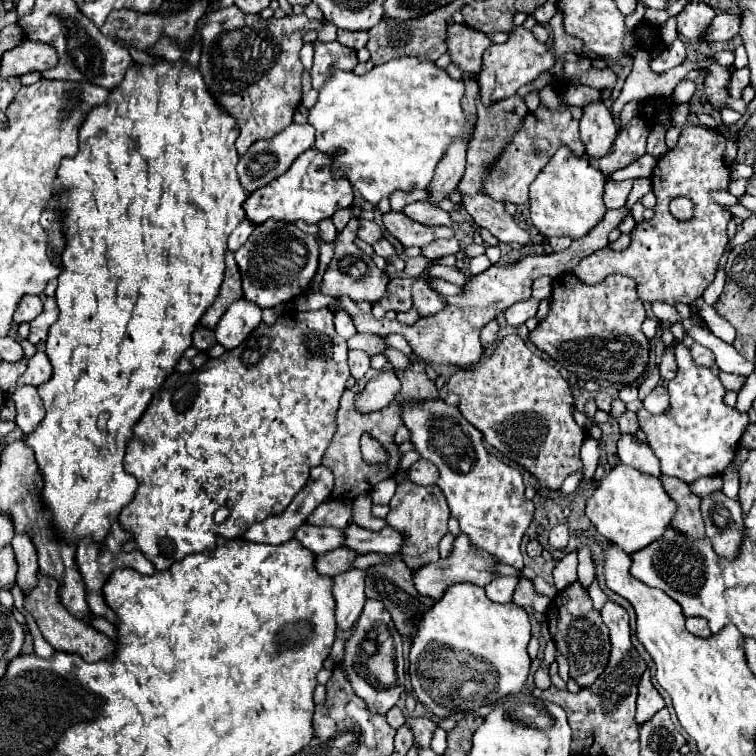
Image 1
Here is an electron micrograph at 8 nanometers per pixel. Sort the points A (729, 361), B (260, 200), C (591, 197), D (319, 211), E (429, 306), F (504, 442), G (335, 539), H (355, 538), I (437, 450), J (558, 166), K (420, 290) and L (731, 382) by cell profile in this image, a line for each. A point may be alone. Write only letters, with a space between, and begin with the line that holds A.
A
B D
C J
E K
F
G
H
I
L

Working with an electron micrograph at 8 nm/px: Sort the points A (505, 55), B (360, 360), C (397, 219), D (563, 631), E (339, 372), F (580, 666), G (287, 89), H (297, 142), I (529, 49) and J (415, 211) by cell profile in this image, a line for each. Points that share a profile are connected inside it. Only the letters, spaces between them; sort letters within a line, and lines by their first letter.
A I
B
C
D F
E
G
H
J

